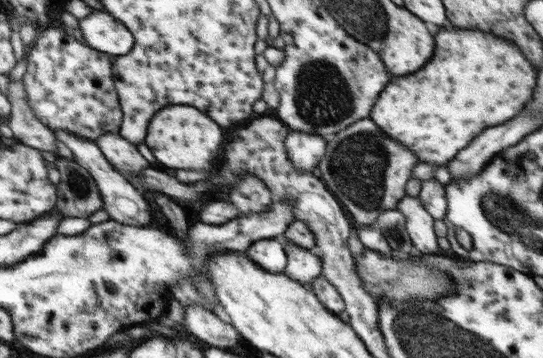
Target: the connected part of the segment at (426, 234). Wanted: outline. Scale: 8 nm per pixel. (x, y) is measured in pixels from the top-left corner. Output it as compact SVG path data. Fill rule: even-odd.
M406 194L396 209L405 217L414 251L435 256L435 252L439 252L439 246L437 246L437 236L433 232L433 217L420 198Z

